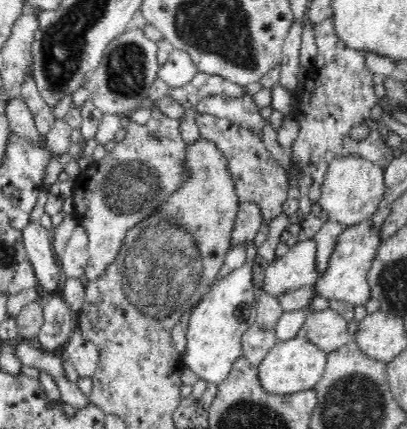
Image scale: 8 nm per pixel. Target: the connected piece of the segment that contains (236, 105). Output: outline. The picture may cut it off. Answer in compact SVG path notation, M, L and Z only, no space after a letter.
M243 93L240 97L226 97L212 95L201 99L196 105L198 115L221 117L232 120L249 130L254 130L262 139L262 127L267 120L260 116L260 108L256 106L250 93Z

